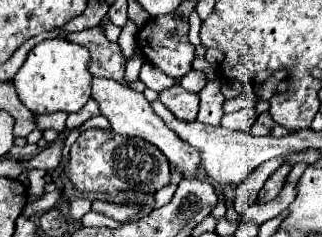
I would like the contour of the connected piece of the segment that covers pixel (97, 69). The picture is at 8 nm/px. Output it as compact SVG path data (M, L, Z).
M93 26L81 32L73 32L67 34L65 40L85 46L91 54L91 62L89 62L89 72L93 76L103 76L103 78L111 78L121 82L123 80L123 72L125 72L125 58L121 54L119 44L109 42L103 34L101 26Z

